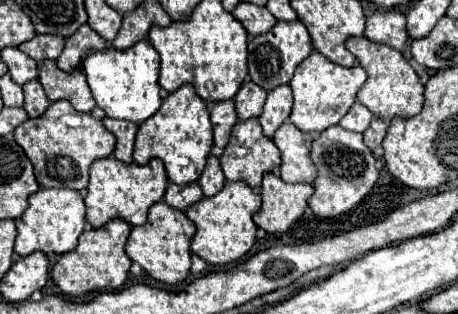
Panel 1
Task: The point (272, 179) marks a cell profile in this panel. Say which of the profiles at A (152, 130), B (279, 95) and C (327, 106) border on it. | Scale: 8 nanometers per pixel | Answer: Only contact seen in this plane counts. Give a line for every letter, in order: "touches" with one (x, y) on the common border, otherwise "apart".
A: apart
B: apart
C: apart

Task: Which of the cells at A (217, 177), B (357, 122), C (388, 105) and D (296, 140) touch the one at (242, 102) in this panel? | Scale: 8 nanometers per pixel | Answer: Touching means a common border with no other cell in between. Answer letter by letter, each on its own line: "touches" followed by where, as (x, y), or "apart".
A: apart
B: apart
C: apart
D: apart

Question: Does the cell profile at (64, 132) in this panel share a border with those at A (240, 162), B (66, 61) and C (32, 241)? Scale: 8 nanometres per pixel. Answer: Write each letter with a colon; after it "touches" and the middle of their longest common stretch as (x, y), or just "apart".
A: apart
B: apart
C: touches (60, 187)

